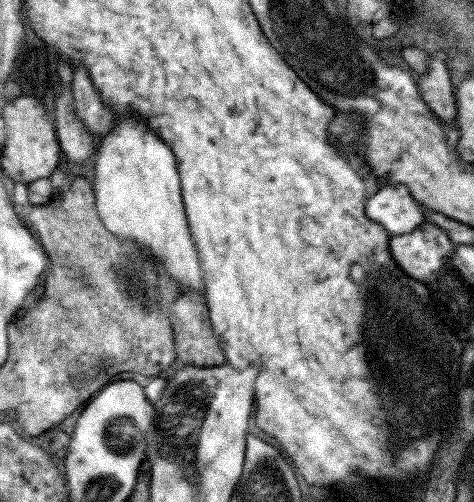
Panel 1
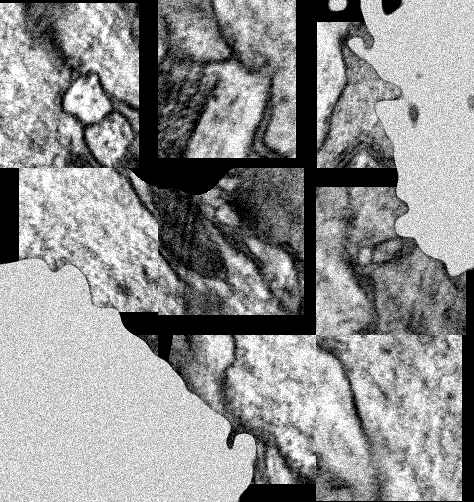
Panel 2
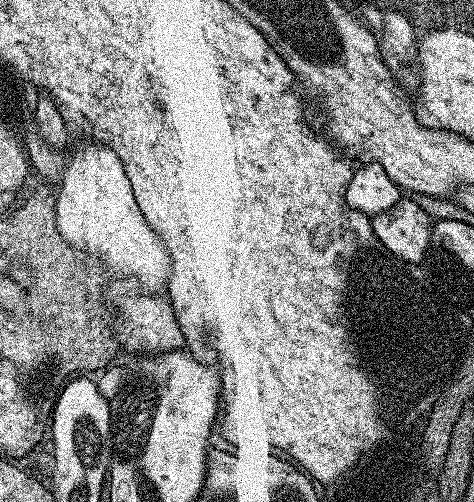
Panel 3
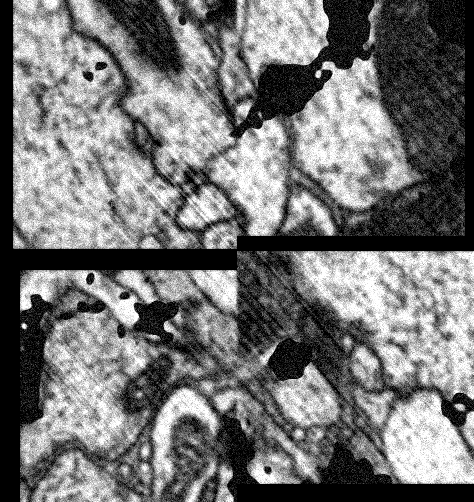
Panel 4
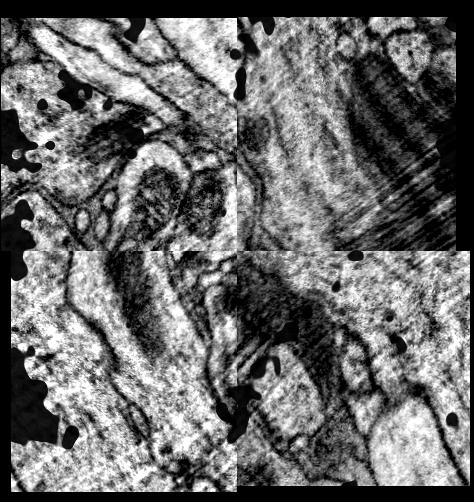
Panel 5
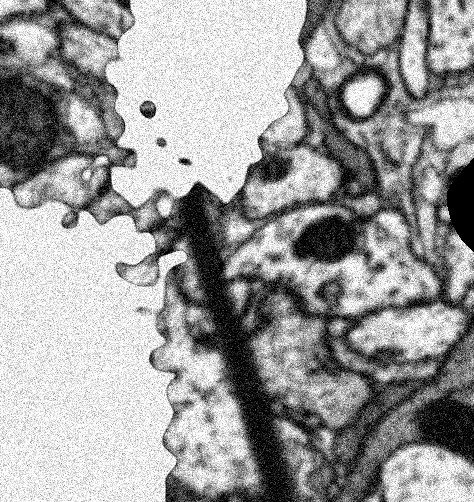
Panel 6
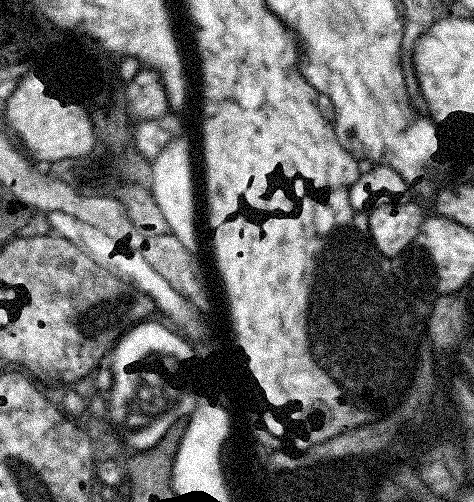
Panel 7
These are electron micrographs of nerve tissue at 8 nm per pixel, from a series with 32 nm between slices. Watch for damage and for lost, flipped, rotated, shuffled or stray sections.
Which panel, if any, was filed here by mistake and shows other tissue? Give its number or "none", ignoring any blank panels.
6

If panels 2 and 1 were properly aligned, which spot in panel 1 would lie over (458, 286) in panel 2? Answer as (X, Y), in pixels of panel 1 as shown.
(119, 241)

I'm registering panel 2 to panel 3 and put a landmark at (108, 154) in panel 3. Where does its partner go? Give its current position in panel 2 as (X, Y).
(325, 359)

